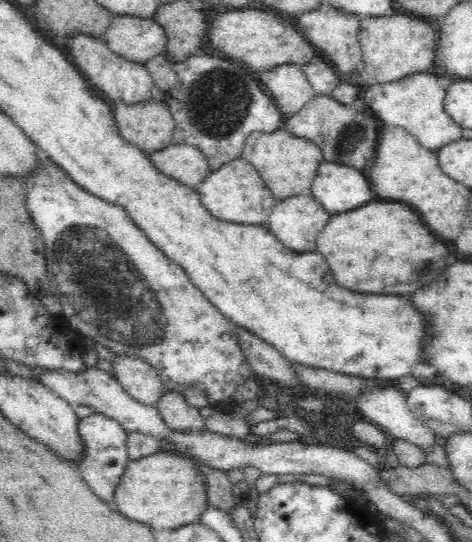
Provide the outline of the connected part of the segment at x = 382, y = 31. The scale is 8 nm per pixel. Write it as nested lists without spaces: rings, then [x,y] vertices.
[[[416,16],[365,17],[361,19],[358,40],[362,51],[360,71],[377,83],[393,83],[412,75],[427,72],[434,65],[438,33],[433,25]]]

